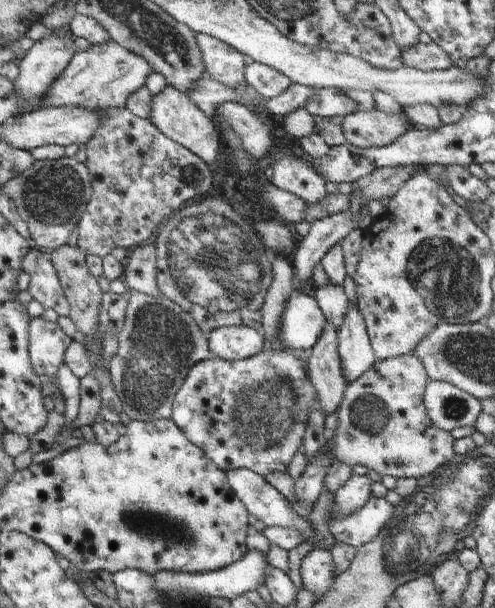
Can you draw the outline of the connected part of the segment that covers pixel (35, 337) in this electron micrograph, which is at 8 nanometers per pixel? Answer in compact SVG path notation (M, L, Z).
M42 317L29 322L29 355L41 380L42 396L61 398L55 385L58 367L64 363L65 352L72 339L56 324Z

